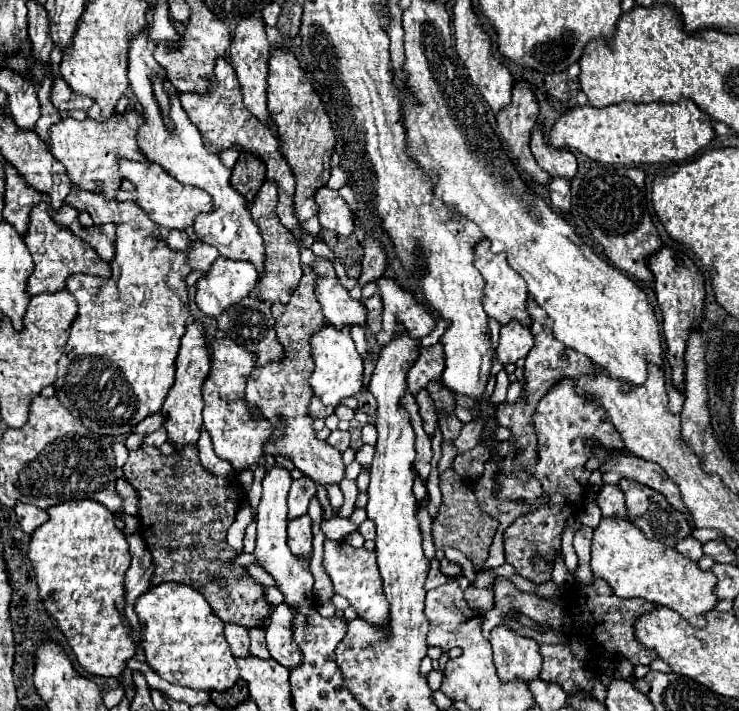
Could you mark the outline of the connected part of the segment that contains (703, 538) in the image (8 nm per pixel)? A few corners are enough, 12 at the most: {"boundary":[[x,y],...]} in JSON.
{"boundary":[[695,529],[691,534],[702,543],[722,537],[717,530]]}

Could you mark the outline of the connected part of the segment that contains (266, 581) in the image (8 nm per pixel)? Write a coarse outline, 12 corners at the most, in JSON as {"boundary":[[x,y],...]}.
{"boundary":[[248,564],[250,578],[262,586],[272,586],[268,576],[258,564]]}

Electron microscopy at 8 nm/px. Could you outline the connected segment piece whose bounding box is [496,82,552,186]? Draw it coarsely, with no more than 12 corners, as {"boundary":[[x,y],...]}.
{"boundary":[[518,82],[510,106],[496,116],[500,138],[518,166],[536,184],[552,178],[536,164],[528,146],[538,102]]}

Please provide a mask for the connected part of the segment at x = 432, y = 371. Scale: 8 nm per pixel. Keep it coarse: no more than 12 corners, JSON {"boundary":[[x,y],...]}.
{"boundary":[[440,344],[420,348],[408,370],[408,388],[418,394],[440,380]]}

